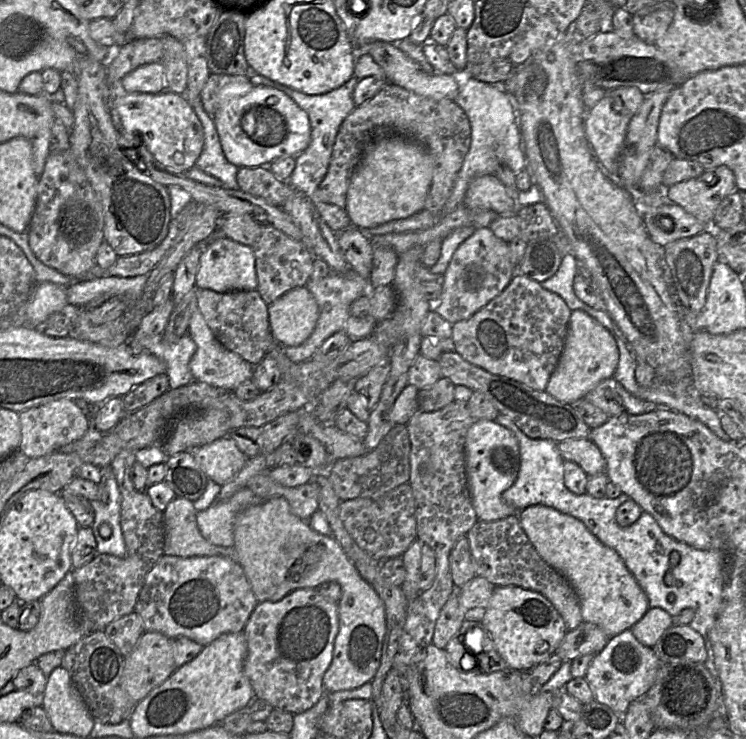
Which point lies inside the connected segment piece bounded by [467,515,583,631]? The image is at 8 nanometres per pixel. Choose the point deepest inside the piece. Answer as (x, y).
(503, 554)

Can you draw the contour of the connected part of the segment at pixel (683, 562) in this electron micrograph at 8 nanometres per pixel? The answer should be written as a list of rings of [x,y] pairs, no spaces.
[[[499,414],[498,424],[510,430],[517,438],[520,450],[520,469],[514,484],[505,490],[501,498],[518,512],[531,505],[541,504],[554,508],[564,514],[571,515],[583,522],[587,529],[604,545],[614,549],[633,574],[636,581],[647,595],[651,608],[662,608],[671,616],[677,616],[686,608],[695,612],[690,627],[708,640],[708,632],[712,627],[722,605],[722,592],[725,584],[726,562],[720,551],[701,550],[666,534],[654,517],[643,511],[636,522],[628,527],[621,527],[615,519],[616,510],[622,504],[621,498],[595,498],[587,492],[581,495],[572,493],[564,484],[564,458],[553,440],[542,440],[528,437],[510,418]]]

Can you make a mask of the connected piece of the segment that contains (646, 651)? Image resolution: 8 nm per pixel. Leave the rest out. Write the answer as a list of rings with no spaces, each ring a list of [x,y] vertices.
[[[627,629],[610,638],[606,646],[594,655],[584,678],[590,686],[594,700],[622,716],[630,704],[645,695],[653,685],[659,665],[653,648],[641,644],[631,629]]]

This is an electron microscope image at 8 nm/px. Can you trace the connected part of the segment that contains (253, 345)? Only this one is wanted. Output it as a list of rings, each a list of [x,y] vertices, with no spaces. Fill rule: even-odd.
[[[198,290],[197,305],[218,341],[252,366],[257,366],[275,343],[270,330],[268,305],[257,290],[225,293]]]

